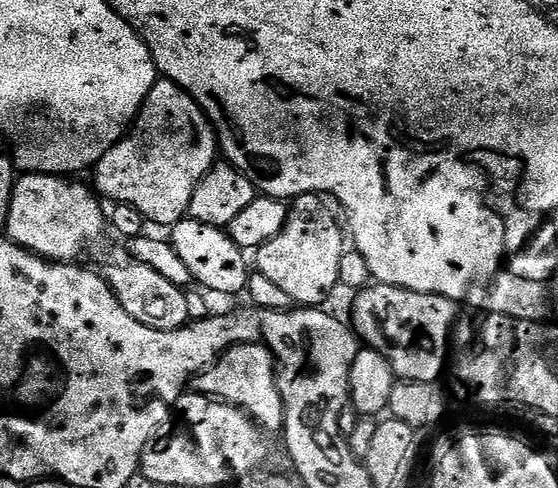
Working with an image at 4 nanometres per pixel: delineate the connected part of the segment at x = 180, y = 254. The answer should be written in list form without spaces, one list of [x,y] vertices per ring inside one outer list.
[[[184,218],[171,225],[169,239],[171,245],[177,250],[177,258],[181,258],[185,266],[189,266],[189,274],[193,277],[194,283],[204,284],[199,286],[206,289],[208,293],[224,292],[225,295],[231,296],[234,292],[239,292],[242,288],[244,291],[248,287],[253,275],[249,267],[248,253],[238,248],[224,229],[205,226],[205,222]]]

